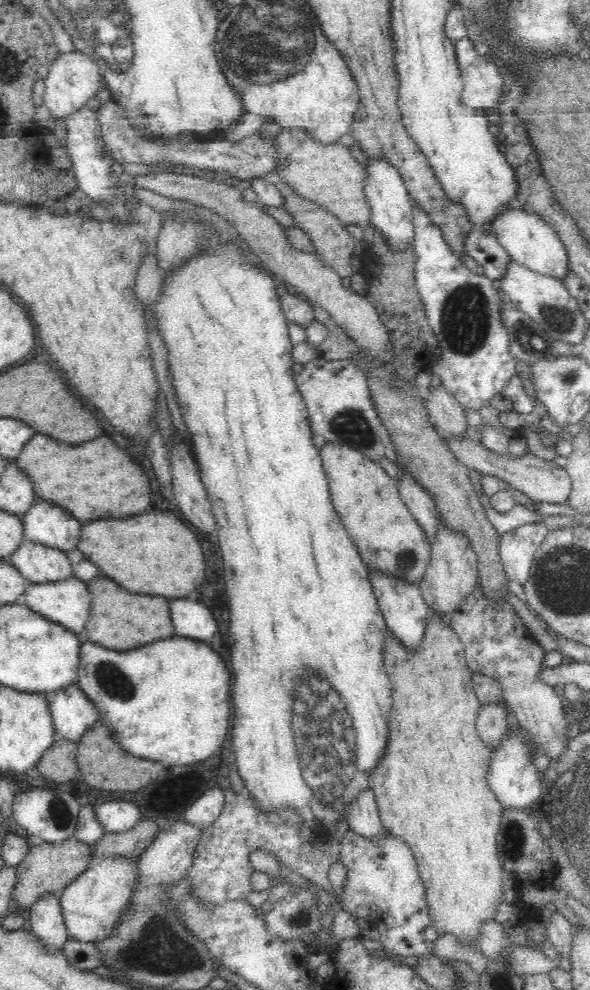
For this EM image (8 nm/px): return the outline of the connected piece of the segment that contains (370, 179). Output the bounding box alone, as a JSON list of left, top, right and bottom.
[363,157,415,251]

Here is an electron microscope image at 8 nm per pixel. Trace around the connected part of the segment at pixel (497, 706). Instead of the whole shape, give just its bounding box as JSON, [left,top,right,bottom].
[476,703,507,750]

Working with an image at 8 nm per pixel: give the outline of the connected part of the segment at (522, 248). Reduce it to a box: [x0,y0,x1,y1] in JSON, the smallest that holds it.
[492,205,569,279]

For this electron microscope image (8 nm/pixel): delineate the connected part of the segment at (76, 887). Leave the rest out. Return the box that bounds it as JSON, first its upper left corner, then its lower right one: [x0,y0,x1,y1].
[59,855,138,942]

